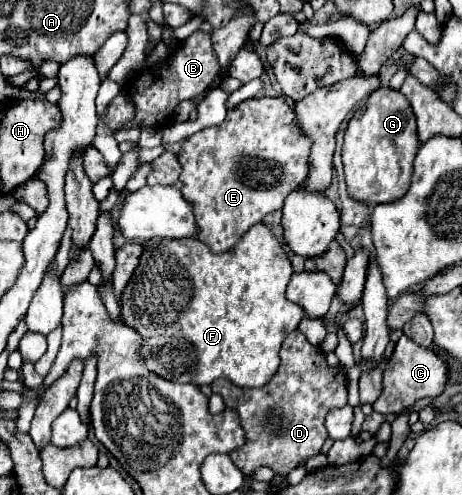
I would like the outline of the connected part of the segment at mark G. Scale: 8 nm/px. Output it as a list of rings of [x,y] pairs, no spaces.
[[[379,87],[367,97],[345,129],[343,143],[343,167],[347,193],[355,201],[367,205],[379,205],[399,199],[413,175],[413,159],[419,149],[415,115],[401,91]]]

